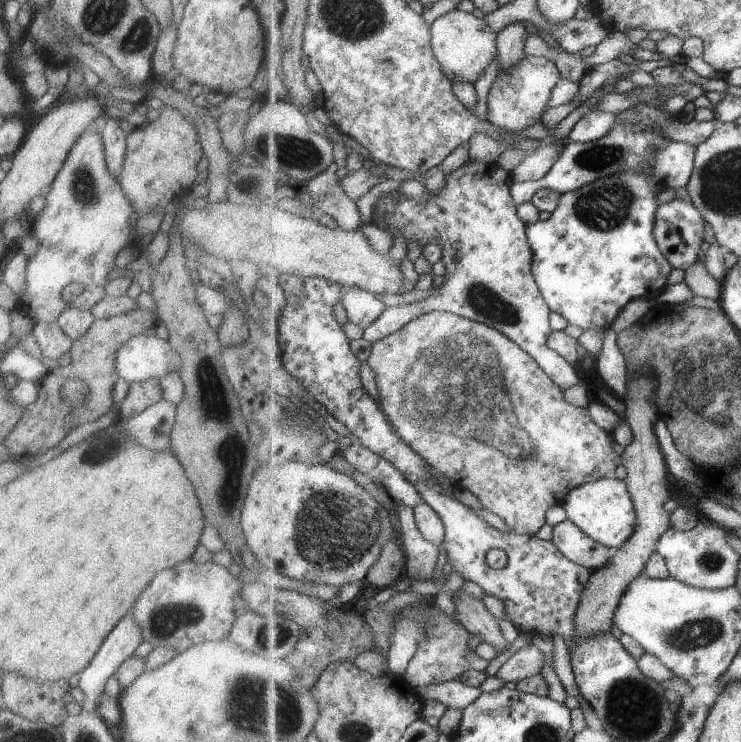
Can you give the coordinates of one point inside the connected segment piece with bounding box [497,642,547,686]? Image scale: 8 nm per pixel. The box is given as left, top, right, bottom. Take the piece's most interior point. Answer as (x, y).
(527, 661)

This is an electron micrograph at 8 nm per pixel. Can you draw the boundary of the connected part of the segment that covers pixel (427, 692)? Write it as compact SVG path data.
M461 679L418 686L415 689L423 701L437 700L443 702L447 708L459 708L459 710L467 708L483 694L480 687L469 688L461 682Z

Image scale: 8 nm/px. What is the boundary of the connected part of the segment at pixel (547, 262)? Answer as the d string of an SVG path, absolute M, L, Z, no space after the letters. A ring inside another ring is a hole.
M678 141L669 142L663 148L659 148L659 154L655 156L655 164L651 164L651 172L649 174L645 174L645 172L619 172L615 176L596 180L594 183L586 184L577 190L565 193L560 197L557 208L555 208L548 219L537 221L535 224L528 226L528 237L531 243L531 250L534 253L532 271L543 293L543 298L545 298L547 304L550 304L553 312L563 316L568 324L581 328L584 333L589 332L589 330L597 330L597 328L606 329L611 327L619 313L631 300L641 297L655 299L663 292L663 288L668 285L669 275L674 268L671 266L671 262L667 260L665 254L663 254L662 249L659 248L658 240L655 238L655 216L659 206L661 206L661 203L657 200L657 194L664 188L671 188L673 191L679 190L679 188L686 188L691 180L691 176L694 175L695 166L696 150L693 148L693 145Z

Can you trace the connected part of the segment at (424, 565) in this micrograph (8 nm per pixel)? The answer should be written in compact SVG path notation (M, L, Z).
M399 506L399 520L401 533L404 539L404 548L407 554L407 573L415 578L431 580L433 578L433 566L439 560L439 546L429 542L415 520L414 509L409 506Z

